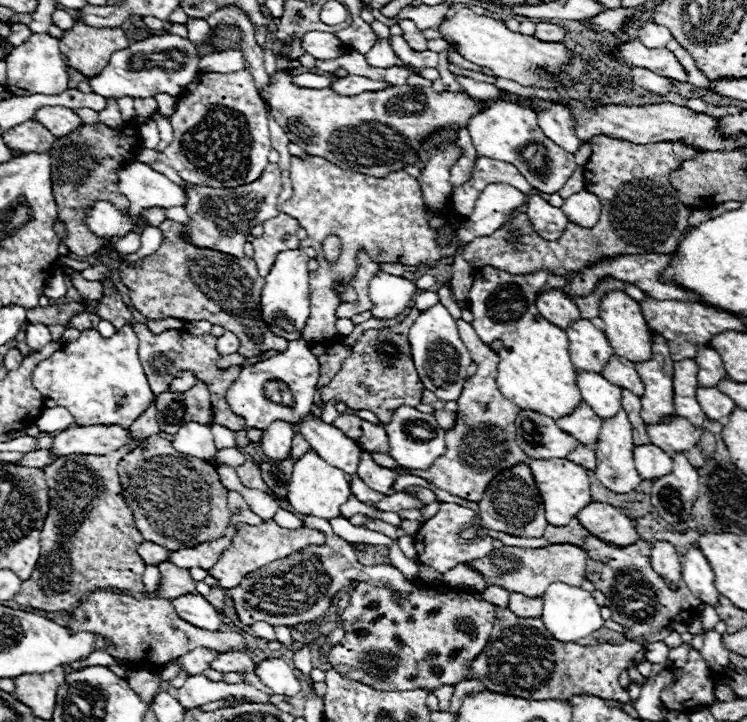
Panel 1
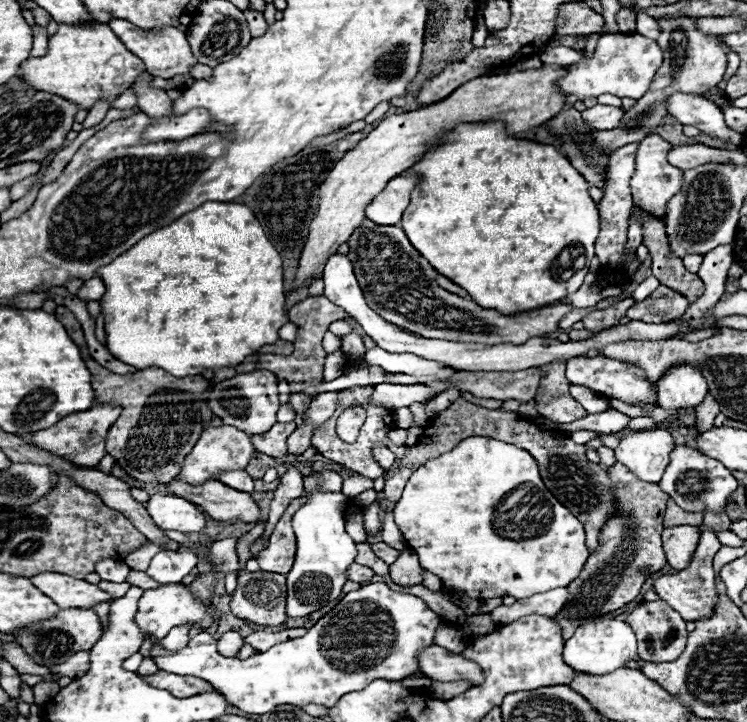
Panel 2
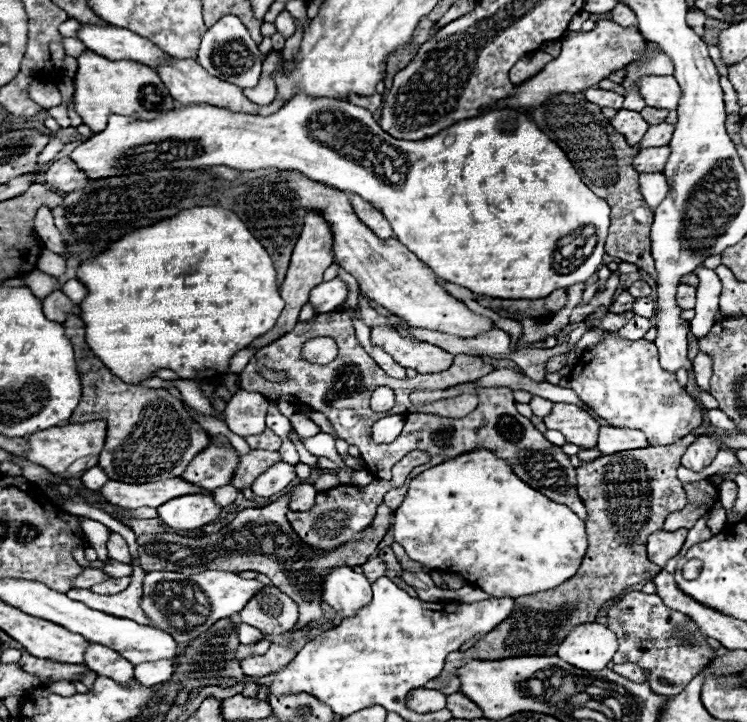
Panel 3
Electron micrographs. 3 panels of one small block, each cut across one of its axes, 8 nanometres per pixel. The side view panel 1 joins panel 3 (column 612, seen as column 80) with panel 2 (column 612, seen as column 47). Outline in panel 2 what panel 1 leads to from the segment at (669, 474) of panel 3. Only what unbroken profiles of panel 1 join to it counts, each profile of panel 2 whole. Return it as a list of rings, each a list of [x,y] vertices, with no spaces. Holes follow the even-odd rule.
[[[618,462],[612,468],[608,468],[608,472],[614,480],[618,512],[606,522],[606,528],[602,528],[602,542],[598,552],[590,554],[580,576],[574,582],[570,582],[570,610],[568,604],[562,610],[564,638],[574,632],[572,626],[578,626],[576,622],[582,622],[584,618],[598,618],[632,602],[640,594],[640,588],[646,580],[642,570],[650,568],[652,572],[658,572],[666,564],[660,534],[664,530],[662,518],[670,496],[666,496],[658,488],[658,484],[638,480],[634,474],[628,472],[626,466]]]

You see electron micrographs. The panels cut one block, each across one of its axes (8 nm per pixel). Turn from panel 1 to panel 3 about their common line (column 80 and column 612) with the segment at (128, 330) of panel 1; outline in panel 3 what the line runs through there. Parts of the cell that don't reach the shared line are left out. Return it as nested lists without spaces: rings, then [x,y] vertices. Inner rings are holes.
[[[616,334],[604,336],[592,350],[586,350],[578,356],[578,362],[570,374],[570,388],[576,396],[600,418],[604,418],[610,426],[618,428],[636,428],[642,430],[650,442],[650,446],[666,446],[676,440],[692,434],[704,420],[702,406],[682,388],[676,380],[676,374],[664,370],[658,362],[658,350],[654,342],[648,340],[624,340]]]

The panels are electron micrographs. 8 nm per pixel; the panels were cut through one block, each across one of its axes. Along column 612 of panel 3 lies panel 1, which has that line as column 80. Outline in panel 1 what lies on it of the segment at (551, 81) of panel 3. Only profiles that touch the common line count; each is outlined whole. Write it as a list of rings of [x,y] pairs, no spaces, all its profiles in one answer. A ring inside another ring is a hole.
[[[82,22],[64,30],[60,38],[60,52],[66,56],[70,68],[76,68],[88,78],[104,70],[116,50],[128,46],[130,42],[122,28],[92,28]]]

